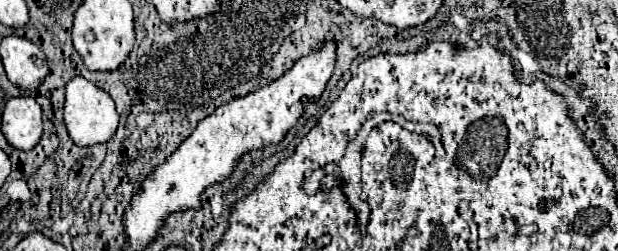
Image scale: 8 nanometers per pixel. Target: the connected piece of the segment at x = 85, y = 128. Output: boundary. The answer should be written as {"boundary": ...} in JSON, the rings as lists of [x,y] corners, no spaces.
{"boundary":[[[77,75],[65,85],[65,125],[75,145],[89,147],[95,143],[105,143],[113,137],[119,125],[119,113],[115,111],[115,103],[111,95],[107,95],[103,89],[99,89],[95,83],[87,81],[85,77]]]}

